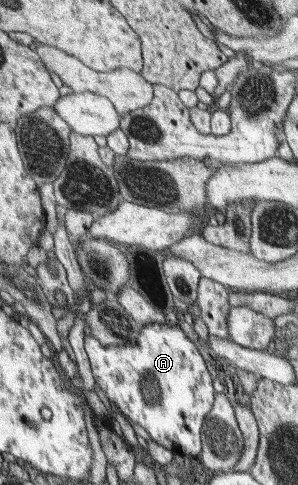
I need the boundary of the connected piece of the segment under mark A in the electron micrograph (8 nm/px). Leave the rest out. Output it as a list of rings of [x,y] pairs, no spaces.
[[[159,322],[144,324],[136,339],[135,347],[132,348],[128,345],[103,345],[91,335],[84,339],[84,348],[89,356],[96,384],[100,386],[100,390],[106,394],[108,400],[118,406],[118,410],[127,420],[132,420],[145,428],[154,442],[165,446],[174,454],[198,458],[202,436],[200,430],[204,426],[204,416],[212,410],[214,404],[214,388],[204,358],[178,325],[171,326]]]

